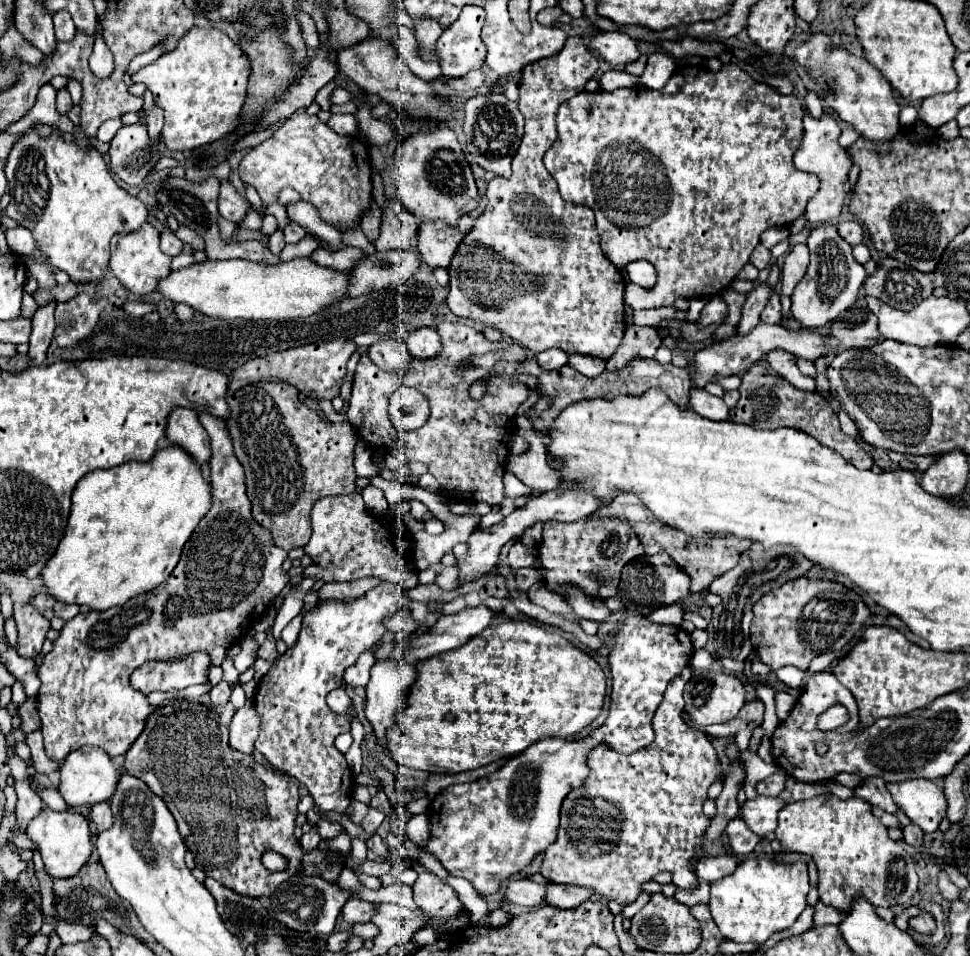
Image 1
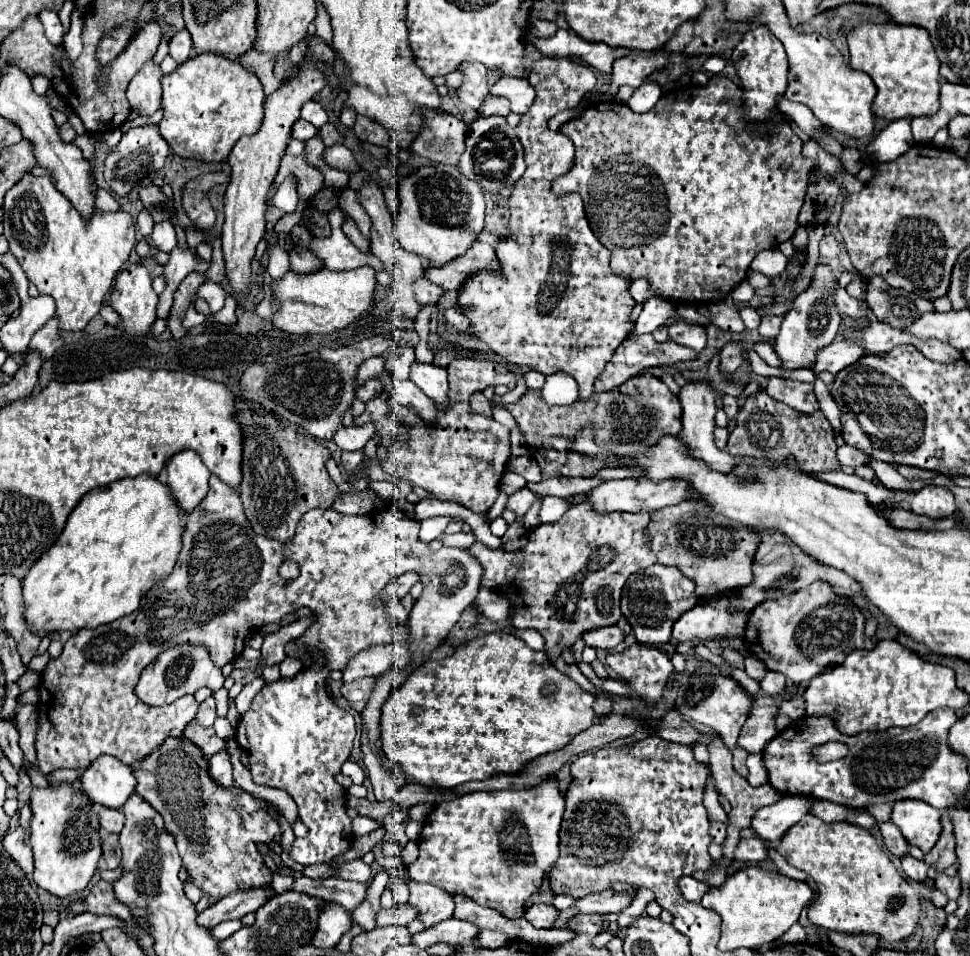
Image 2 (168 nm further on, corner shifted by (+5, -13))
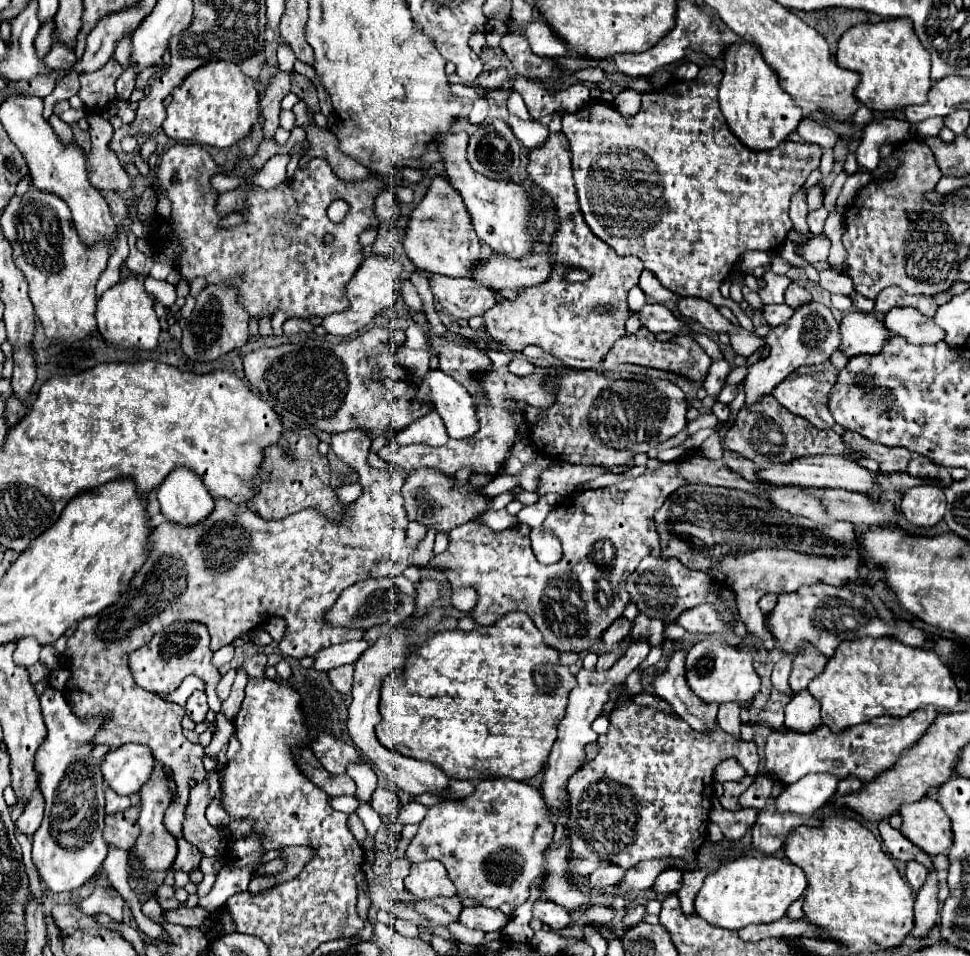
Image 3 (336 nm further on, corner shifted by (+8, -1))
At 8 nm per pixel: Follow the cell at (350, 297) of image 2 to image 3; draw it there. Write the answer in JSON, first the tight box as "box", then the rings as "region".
{"box":[321,256,401,336],"region":[[[369,256],[361,262],[353,278],[347,282],[347,298],[349,308],[341,314],[327,314],[321,322],[321,326],[335,336],[349,336],[361,328],[365,328],[371,318],[381,312],[395,306],[395,300],[399,298],[399,282],[401,282],[401,264],[395,258],[381,258],[381,256]]]}

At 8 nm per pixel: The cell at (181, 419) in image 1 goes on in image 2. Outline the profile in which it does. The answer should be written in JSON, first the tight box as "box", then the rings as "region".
{"box":[168,450,208,514],"region":[[[192,450],[180,452],[168,460],[168,486],[180,512],[190,514],[208,494],[208,468]]]}

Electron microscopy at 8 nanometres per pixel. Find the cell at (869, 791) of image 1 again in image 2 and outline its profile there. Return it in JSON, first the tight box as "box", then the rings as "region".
{"box":[880,822,908,858],"region":[[[892,822],[880,824],[880,832],[882,832],[882,840],[884,840],[886,848],[890,850],[890,854],[894,854],[896,858],[908,856],[908,842],[904,840],[900,830]]]}

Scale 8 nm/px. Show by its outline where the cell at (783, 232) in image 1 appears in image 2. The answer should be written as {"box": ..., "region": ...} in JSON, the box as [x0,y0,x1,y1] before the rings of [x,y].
{"box":[750,248,788,278],"region":[[[772,248],[772,250],[760,252],[760,254],[752,260],[750,270],[760,272],[760,274],[764,274],[764,276],[768,276],[768,278],[774,278],[774,276],[782,274],[782,272],[786,270],[786,266],[788,266],[788,258],[786,258],[778,248]]]}

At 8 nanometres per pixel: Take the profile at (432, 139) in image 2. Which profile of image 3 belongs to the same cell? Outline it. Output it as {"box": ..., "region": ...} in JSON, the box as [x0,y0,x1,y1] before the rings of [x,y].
{"box":[435,132,539,258],"region":[[[467,132],[437,134],[435,146],[437,146],[437,152],[441,154],[443,164],[445,164],[447,178],[461,192],[465,206],[471,214],[471,222],[473,222],[475,232],[481,238],[481,242],[491,246],[493,252],[497,252],[497,254],[505,254],[509,258],[523,258],[539,244],[539,234],[535,234],[535,226],[529,220],[529,212],[533,208],[533,202],[519,184],[491,180],[483,174],[477,174],[465,158],[467,140],[469,140]]]}

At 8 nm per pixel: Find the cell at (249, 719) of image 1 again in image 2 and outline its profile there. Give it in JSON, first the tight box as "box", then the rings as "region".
{"box":[208,750,234,788],"region":[[[220,750],[218,754],[214,754],[208,762],[208,774],[210,778],[224,788],[232,788],[234,780],[232,780],[232,764],[230,764],[230,756],[226,754],[226,750]]]}

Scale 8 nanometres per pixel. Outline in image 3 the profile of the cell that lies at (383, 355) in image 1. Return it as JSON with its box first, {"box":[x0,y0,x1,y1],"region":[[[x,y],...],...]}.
{"box":[395,408,449,446],"region":[[[429,408],[429,412],[423,418],[413,420],[405,430],[401,430],[395,438],[399,444],[429,444],[429,446],[443,446],[449,436],[445,430],[445,424],[441,422],[441,416],[435,408]]]}

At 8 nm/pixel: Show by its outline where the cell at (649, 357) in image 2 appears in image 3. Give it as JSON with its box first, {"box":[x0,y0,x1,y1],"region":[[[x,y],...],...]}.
{"box":[603,328,713,380],"region":[[[639,328],[637,332],[627,334],[617,344],[613,344],[613,350],[609,350],[607,356],[603,358],[603,368],[613,370],[613,366],[619,366],[619,364],[625,364],[625,362],[663,368],[663,370],[673,370],[673,372],[689,376],[691,380],[703,380],[713,360],[705,354],[705,350],[695,342],[693,336],[677,336],[677,342],[673,342],[673,340],[671,342],[659,342],[653,332],[649,332],[645,328]]]}

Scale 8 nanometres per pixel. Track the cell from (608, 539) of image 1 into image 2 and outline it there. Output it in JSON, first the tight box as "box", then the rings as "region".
{"box":[468,504,656,662],"region":[[[580,504],[556,524],[540,524],[496,550],[474,542],[468,552],[484,568],[482,588],[504,594],[514,607],[510,624],[538,630],[544,638],[544,652],[554,662],[582,634],[612,626],[622,618],[620,594],[628,576],[656,564],[646,536],[648,522],[650,512],[598,514],[590,504]]]}

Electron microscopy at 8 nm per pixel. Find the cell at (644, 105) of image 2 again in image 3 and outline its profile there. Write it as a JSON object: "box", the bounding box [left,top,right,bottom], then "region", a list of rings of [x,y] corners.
{"box":[613,88,641,116],"region":[[[625,88],[623,92],[619,92],[613,100],[615,108],[623,114],[623,116],[633,116],[639,106],[641,106],[641,92],[639,90],[633,90],[633,88]]]}

